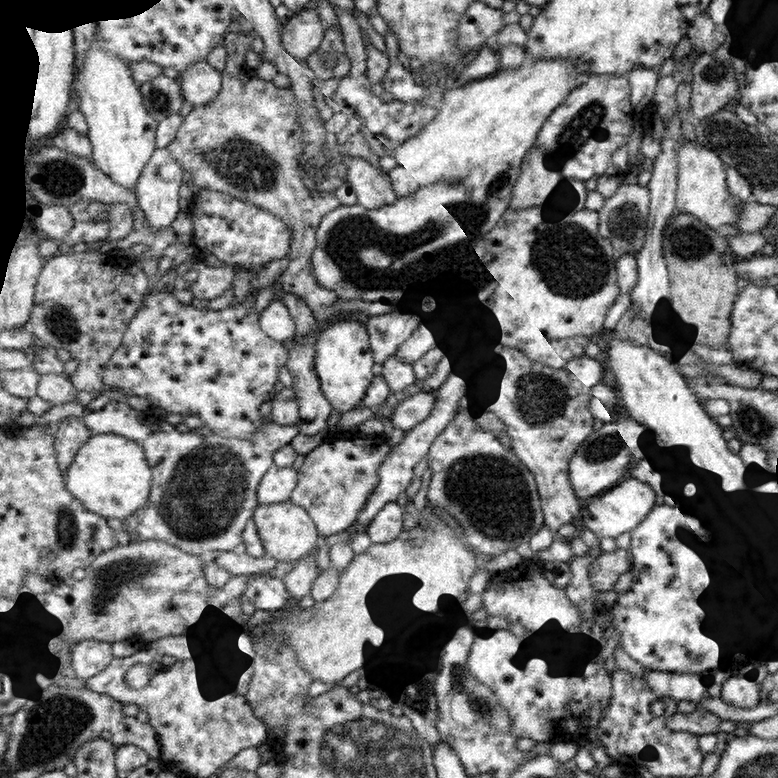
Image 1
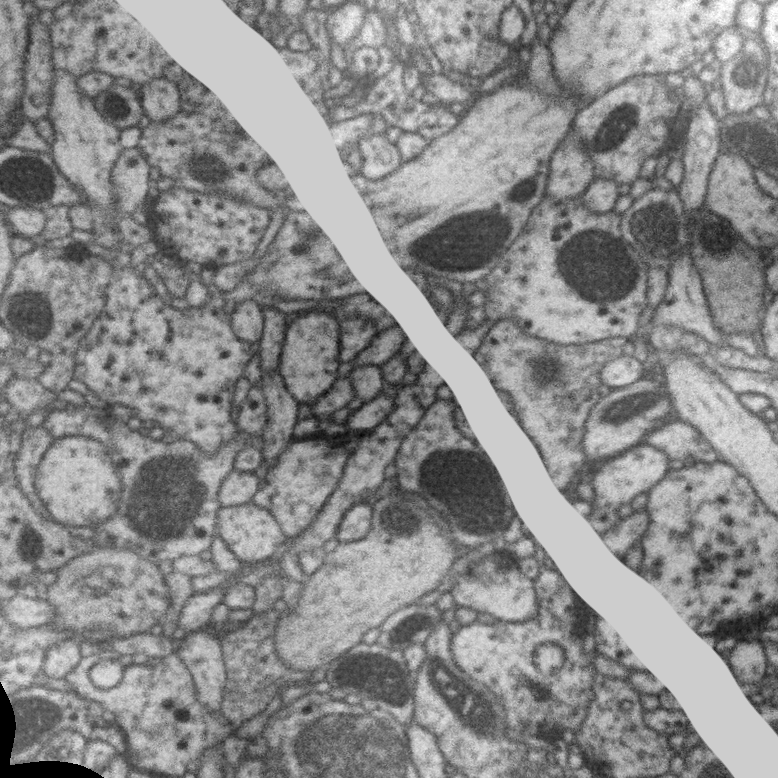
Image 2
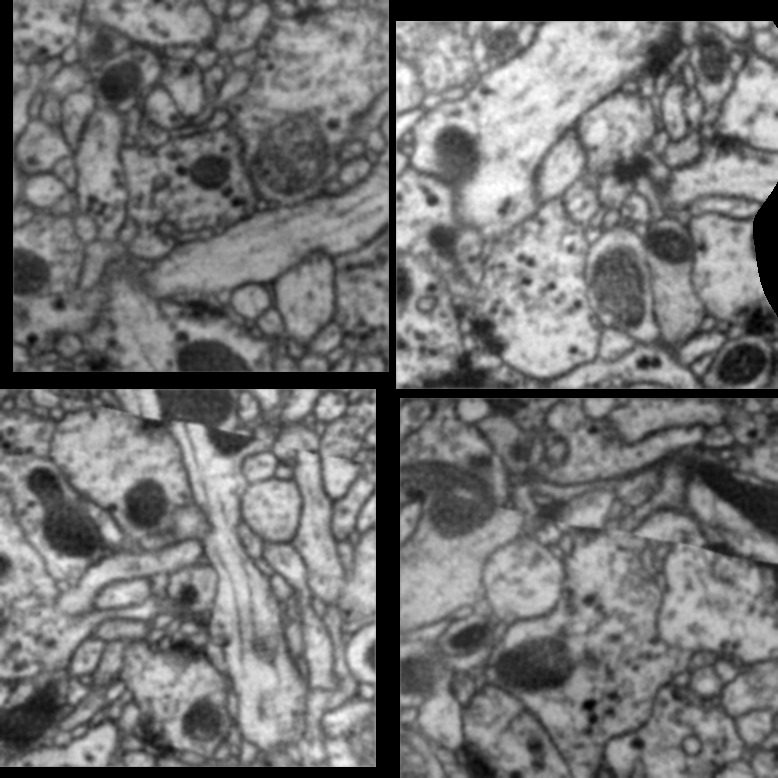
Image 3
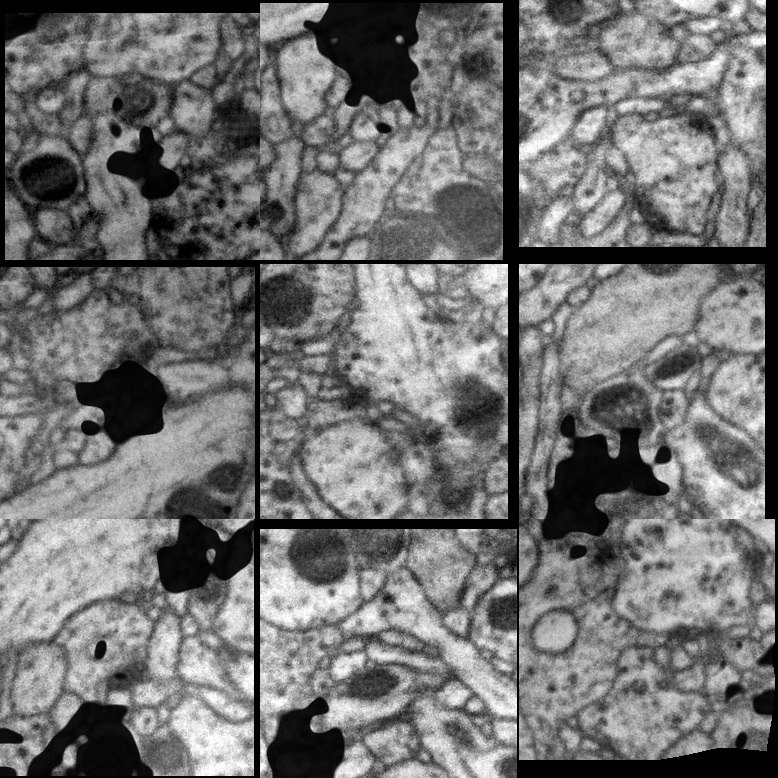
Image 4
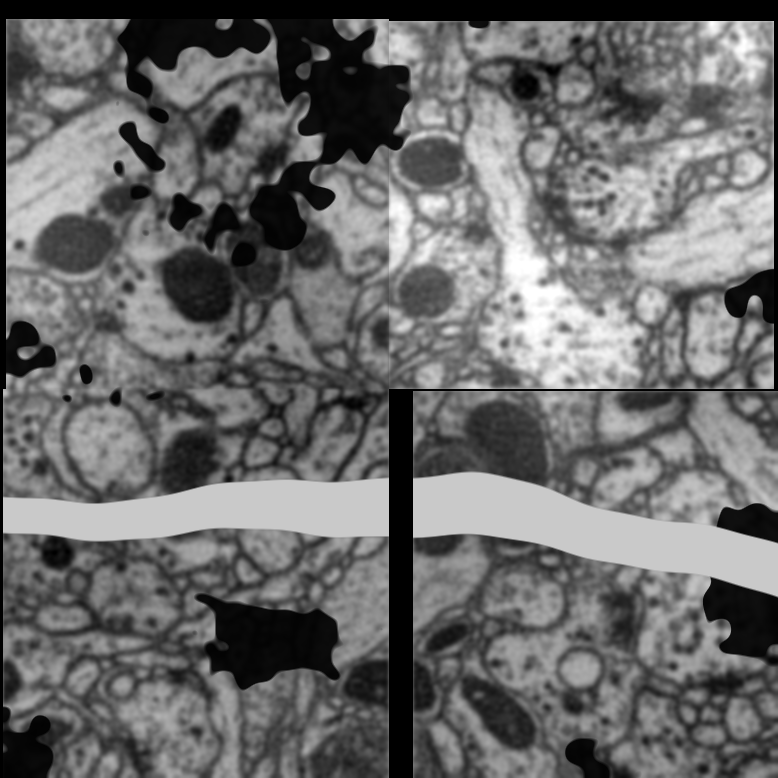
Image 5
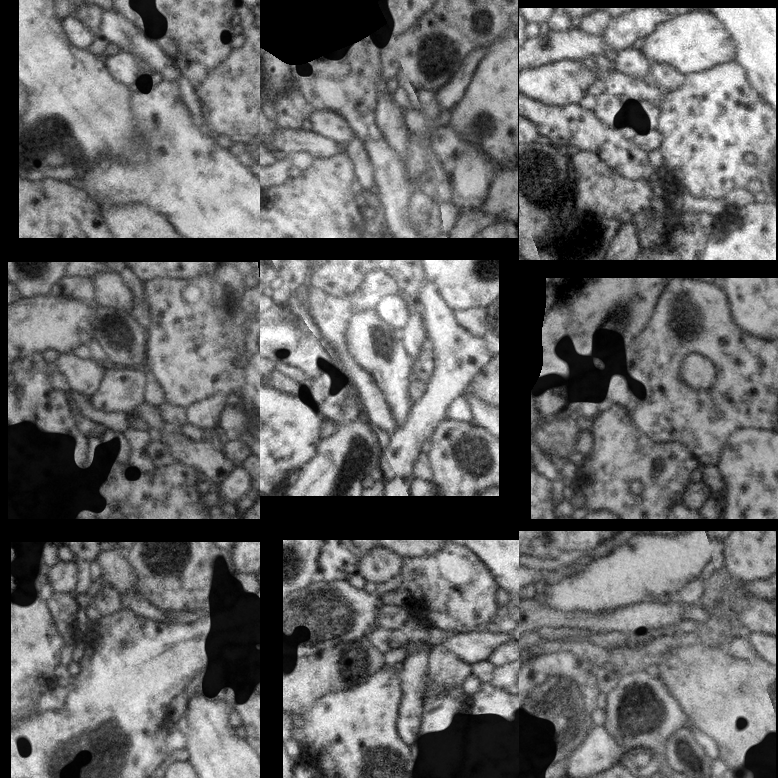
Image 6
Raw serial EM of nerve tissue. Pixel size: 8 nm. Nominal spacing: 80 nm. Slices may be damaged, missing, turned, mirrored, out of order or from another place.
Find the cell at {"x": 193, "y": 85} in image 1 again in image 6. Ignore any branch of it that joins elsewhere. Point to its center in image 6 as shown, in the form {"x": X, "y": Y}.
{"x": 123, "y": 390}

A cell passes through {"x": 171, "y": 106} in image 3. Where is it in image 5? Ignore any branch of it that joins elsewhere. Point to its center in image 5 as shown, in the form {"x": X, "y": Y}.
{"x": 544, "y": 142}

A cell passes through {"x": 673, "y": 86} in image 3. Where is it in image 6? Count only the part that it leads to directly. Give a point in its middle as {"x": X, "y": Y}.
{"x": 477, "y": 646}

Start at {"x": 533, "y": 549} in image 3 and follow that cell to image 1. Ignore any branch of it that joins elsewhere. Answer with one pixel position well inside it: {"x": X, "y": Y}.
{"x": 525, "y": 595}

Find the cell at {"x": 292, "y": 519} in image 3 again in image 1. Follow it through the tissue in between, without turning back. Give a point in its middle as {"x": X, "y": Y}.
{"x": 289, "y": 533}

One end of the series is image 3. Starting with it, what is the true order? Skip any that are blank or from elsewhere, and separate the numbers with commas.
3, 6, 4, 5, 2, 1

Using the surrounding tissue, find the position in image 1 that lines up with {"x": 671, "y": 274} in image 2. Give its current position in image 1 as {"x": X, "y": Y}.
{"x": 639, "y": 272}

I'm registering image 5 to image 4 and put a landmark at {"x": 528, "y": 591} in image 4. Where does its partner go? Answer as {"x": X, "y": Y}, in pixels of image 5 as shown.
{"x": 553, "y": 629}

